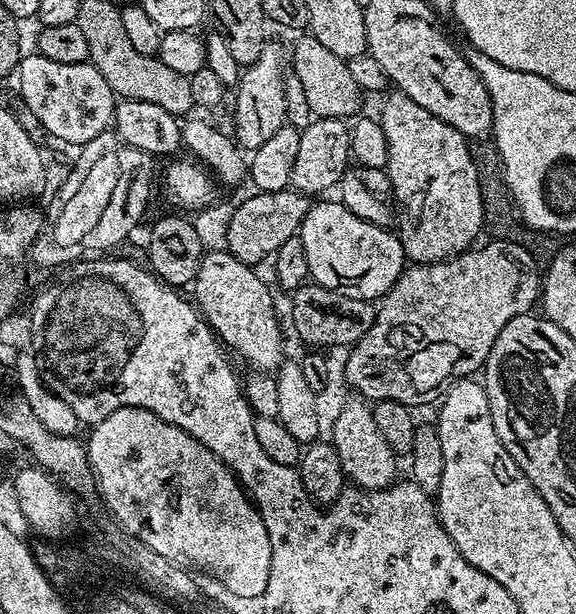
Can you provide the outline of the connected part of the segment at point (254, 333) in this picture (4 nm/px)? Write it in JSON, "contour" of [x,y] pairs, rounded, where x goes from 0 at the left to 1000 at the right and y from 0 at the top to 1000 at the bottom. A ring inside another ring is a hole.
{"contour":[[[394,406],[363,407],[340,441],[337,493],[398,573],[411,572],[427,590],[439,591],[443,603],[472,607],[497,585],[493,546],[486,541],[479,493],[464,464],[438,441],[443,440],[432,430],[413,425]]]}

